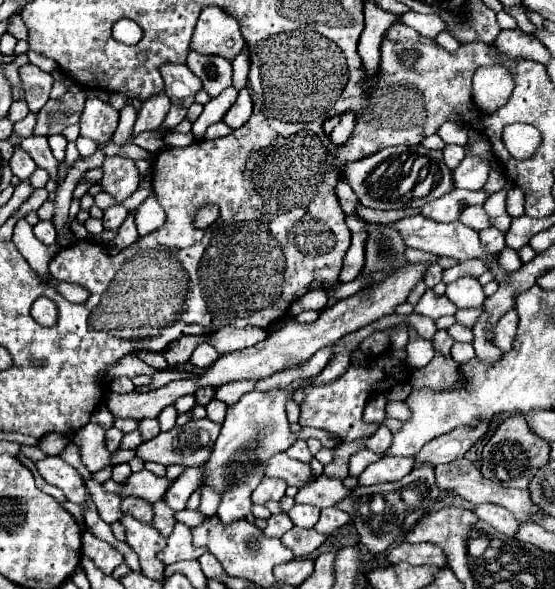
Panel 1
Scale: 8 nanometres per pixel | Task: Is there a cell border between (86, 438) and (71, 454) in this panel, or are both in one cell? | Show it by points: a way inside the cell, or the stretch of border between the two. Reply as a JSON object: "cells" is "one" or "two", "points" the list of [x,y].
{"cells":"two","points":[[71,441],[74,441],[81,448],[82,460],[85,461],[86,468],[89,468],[90,472],[93,473]]}

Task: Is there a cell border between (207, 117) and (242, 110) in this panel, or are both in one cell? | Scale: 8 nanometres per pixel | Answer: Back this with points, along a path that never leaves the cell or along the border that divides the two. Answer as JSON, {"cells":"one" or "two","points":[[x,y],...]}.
{"cells":"two","points":[[223,121],[226,112],[228,112],[228,110],[230,110],[230,108],[234,105],[234,102],[236,102],[239,91]]}

